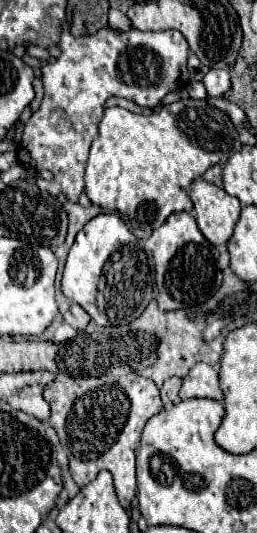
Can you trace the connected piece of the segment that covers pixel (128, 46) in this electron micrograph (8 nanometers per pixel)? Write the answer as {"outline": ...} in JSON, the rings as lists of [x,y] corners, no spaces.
{"outline":[[[110,27],[100,29],[96,35],[86,37],[74,37],[68,31],[62,33],[60,39],[60,57],[42,67],[42,83],[44,83],[44,99],[38,111],[32,113],[32,117],[24,123],[22,139],[18,143],[18,161],[28,163],[36,171],[48,169],[54,175],[54,181],[60,183],[62,193],[68,197],[68,201],[76,203],[78,197],[84,191],[84,169],[88,161],[88,151],[92,141],[98,135],[98,125],[102,121],[104,103],[110,97],[124,97],[130,99],[142,107],[156,107],[166,93],[176,91],[184,87],[190,79],[186,59],[188,59],[188,41],[184,35],[176,29],[168,31],[114,31]]]}

